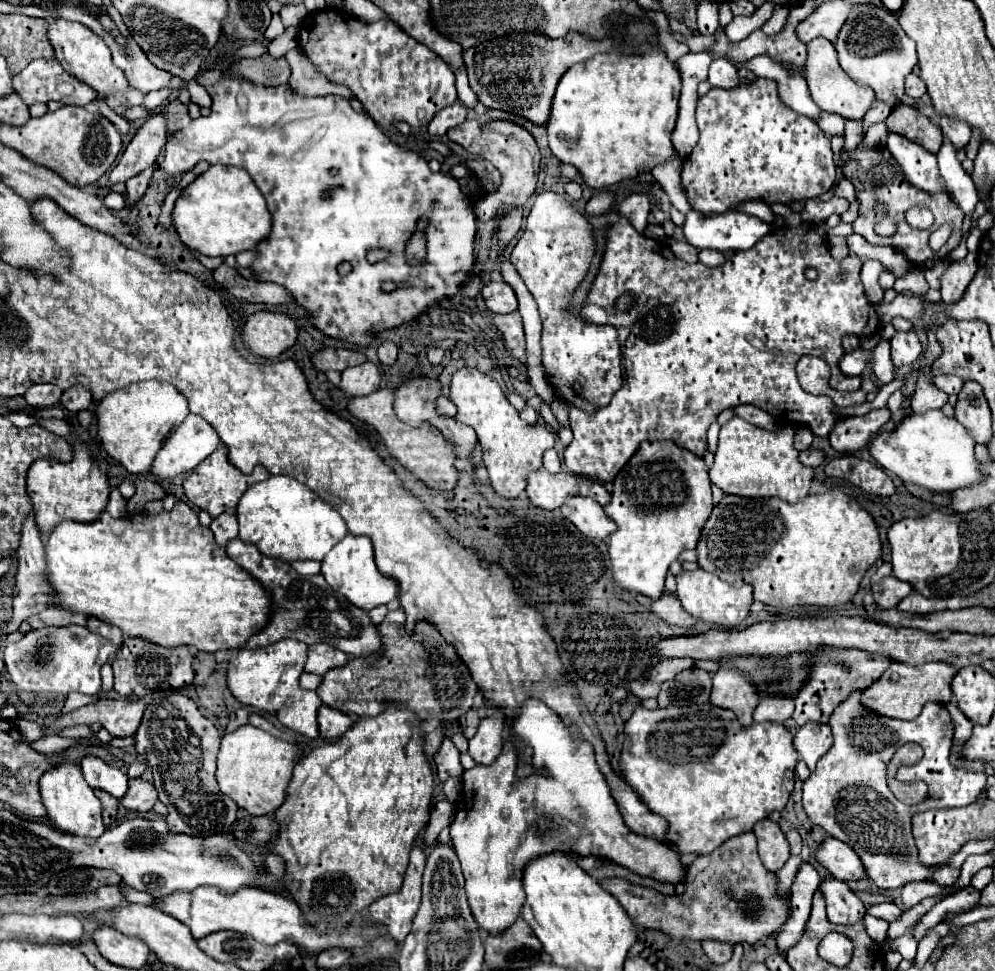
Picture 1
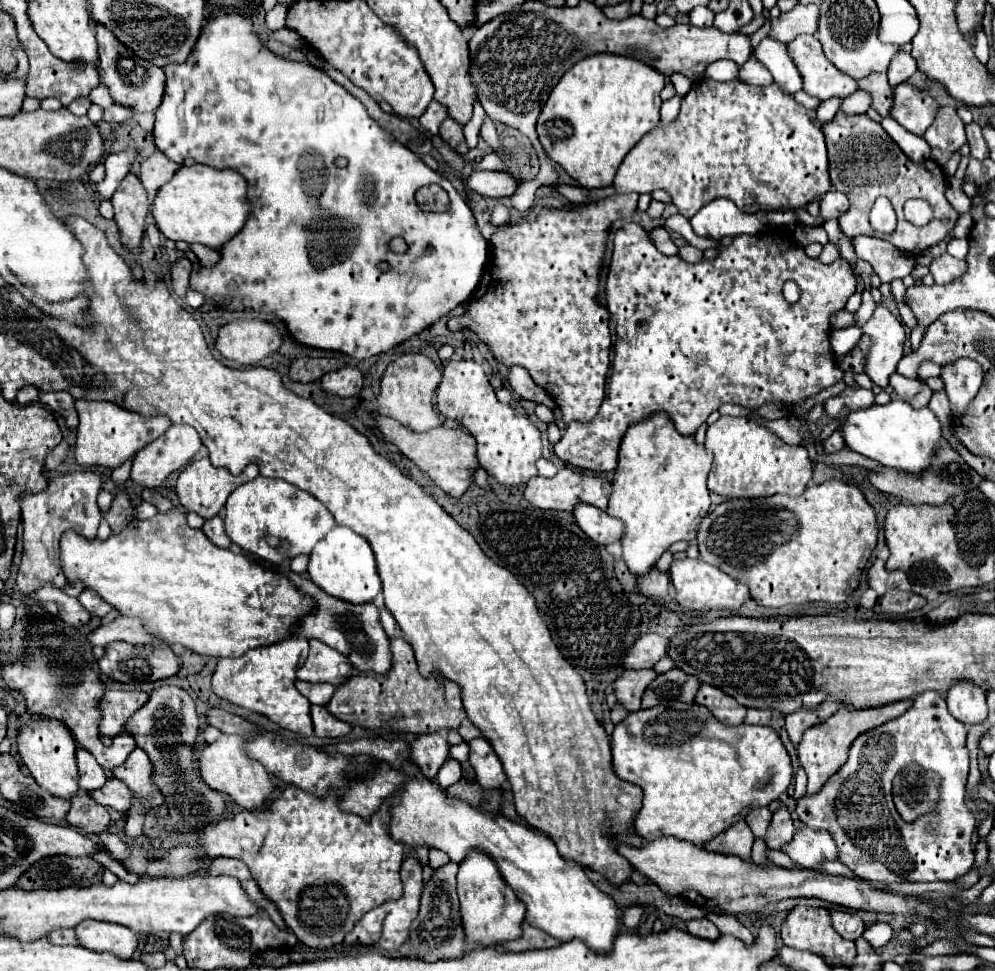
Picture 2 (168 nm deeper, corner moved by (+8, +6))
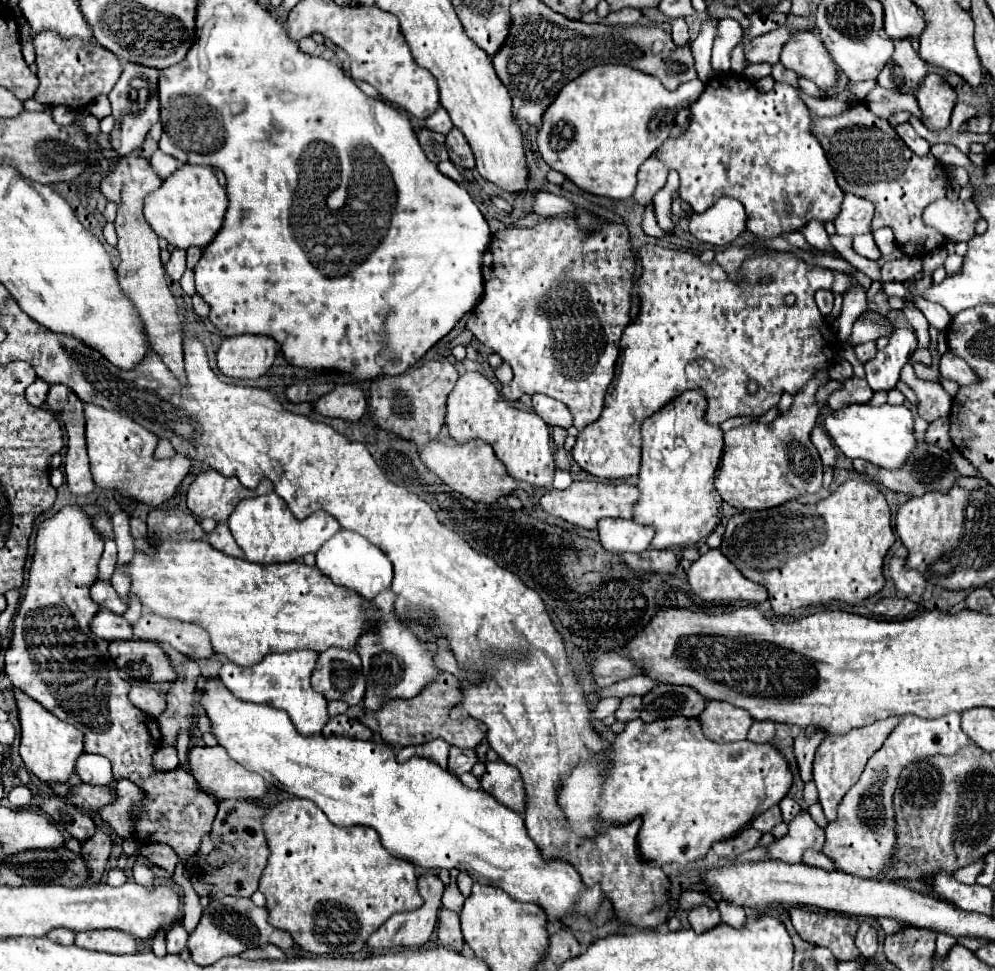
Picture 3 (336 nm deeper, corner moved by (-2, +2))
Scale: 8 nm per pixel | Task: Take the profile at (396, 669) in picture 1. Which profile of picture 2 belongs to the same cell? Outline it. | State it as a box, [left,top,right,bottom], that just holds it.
[327,637,467,733]

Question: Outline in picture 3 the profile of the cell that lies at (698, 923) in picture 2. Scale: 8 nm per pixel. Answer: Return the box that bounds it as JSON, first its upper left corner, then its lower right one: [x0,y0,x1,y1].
[689,905,721,933]

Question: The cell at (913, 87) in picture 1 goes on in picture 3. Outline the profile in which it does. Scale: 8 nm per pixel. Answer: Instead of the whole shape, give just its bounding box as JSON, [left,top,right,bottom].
[877,39,927,93]

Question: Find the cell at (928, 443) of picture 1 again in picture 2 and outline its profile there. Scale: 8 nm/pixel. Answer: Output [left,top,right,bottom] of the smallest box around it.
[843,399,943,473]

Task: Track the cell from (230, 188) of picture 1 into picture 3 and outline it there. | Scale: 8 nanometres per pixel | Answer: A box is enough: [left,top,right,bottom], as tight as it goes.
[143,165,227,249]

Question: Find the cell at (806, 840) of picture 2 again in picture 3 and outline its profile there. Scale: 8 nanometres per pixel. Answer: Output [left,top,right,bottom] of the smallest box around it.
[767,811,825,863]

